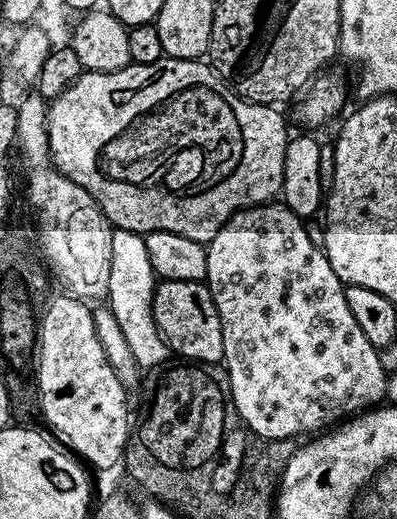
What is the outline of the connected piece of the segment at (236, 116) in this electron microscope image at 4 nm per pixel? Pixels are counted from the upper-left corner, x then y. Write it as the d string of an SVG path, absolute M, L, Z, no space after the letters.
M162 57L154 63L132 62L115 73L82 70L78 78L48 104L45 117L47 155L56 170L62 171L68 179L75 181L75 185L87 189L87 193L95 197L95 201L114 228L138 233L170 231L183 237L191 237L191 241L208 245L236 211L243 211L246 207L259 207L280 196L283 185L283 161L291 132L285 128L285 119L277 111L280 110L276 106L251 103L242 99L208 62L201 59Z

